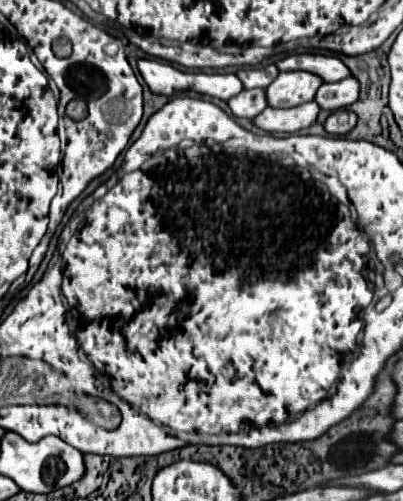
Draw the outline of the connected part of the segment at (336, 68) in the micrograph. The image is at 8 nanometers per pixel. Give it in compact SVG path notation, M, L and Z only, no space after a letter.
M292 53L286 55L276 63L280 71L310 71L322 77L326 83L342 81L350 77L350 69L334 55L320 55L320 53Z

